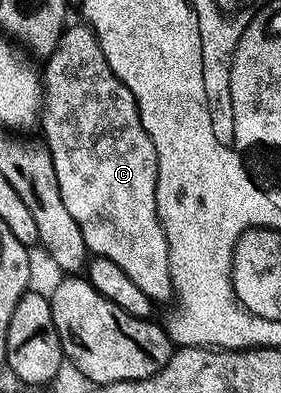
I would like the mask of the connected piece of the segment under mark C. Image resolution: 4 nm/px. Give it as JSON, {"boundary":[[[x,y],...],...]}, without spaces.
{"boundary":[[[87,23],[65,27],[60,36],[58,46],[52,50],[51,56],[47,57],[45,68],[42,68],[42,111],[38,117],[39,127],[44,127],[44,140],[46,151],[52,155],[54,162],[54,174],[58,174],[58,190],[62,194],[62,202],[66,202],[66,210],[70,210],[70,218],[78,224],[78,230],[82,230],[85,249],[97,256],[110,258],[114,266],[122,266],[126,274],[130,274],[132,281],[137,284],[153,301],[173,299],[172,279],[168,277],[168,243],[164,237],[164,227],[156,213],[156,183],[158,182],[158,158],[154,150],[154,142],[150,134],[146,134],[146,126],[142,126],[140,111],[136,105],[134,94],[118,78],[106,58],[100,39],[92,31]]]}

